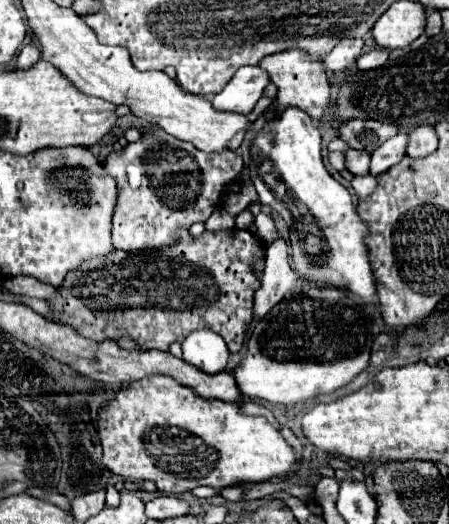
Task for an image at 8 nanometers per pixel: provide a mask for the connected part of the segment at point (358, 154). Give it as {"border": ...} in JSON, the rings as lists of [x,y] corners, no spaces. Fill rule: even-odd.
{"border":[[[346,150],[346,168],[356,176],[368,176],[370,174],[370,152],[364,150]]]}

